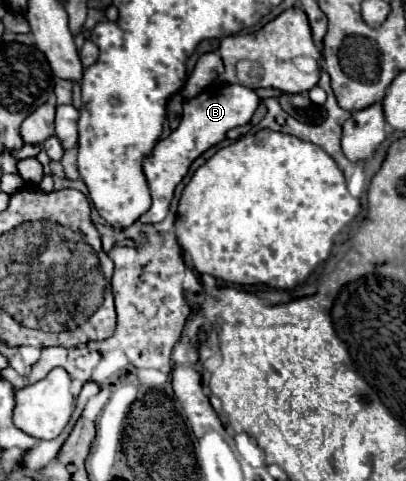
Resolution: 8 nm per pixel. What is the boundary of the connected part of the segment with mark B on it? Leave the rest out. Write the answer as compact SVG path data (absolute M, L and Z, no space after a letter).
M213 85L213 87L207 87L203 93L199 93L197 97L185 101L179 127L167 139L161 139L155 145L151 157L147 157L143 163L143 171L145 171L145 177L149 183L153 203L151 203L151 209L141 215L139 221L141 223L163 221L165 215L169 213L169 203L173 199L173 191L181 183L181 179L187 175L189 165L201 153L205 153L209 147L221 143L229 129L249 123L253 113L257 111L259 103L261 101L255 95L255 91L249 87L243 87L243 85Z

